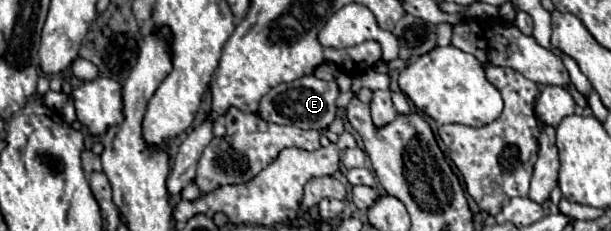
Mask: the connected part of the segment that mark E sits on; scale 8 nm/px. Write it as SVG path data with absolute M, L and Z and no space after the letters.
M314 75L300 77L292 83L282 83L270 89L262 99L258 107L258 117L270 123L278 125L294 125L300 129L318 129L324 131L334 119L336 119L336 99L338 99L340 87L336 81L322 81Z

